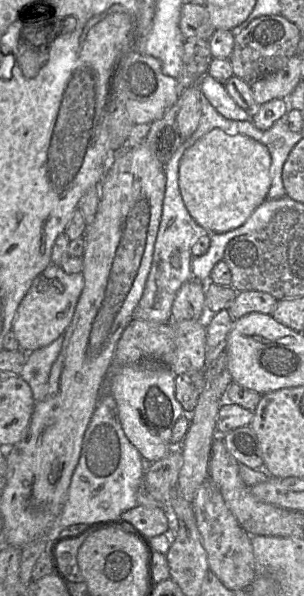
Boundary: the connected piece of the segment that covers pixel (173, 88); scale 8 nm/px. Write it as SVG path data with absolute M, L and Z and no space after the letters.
M134 50L118 61L110 82L110 94L123 102L134 125L151 124L161 119L179 97L176 79L162 72L160 61Z

